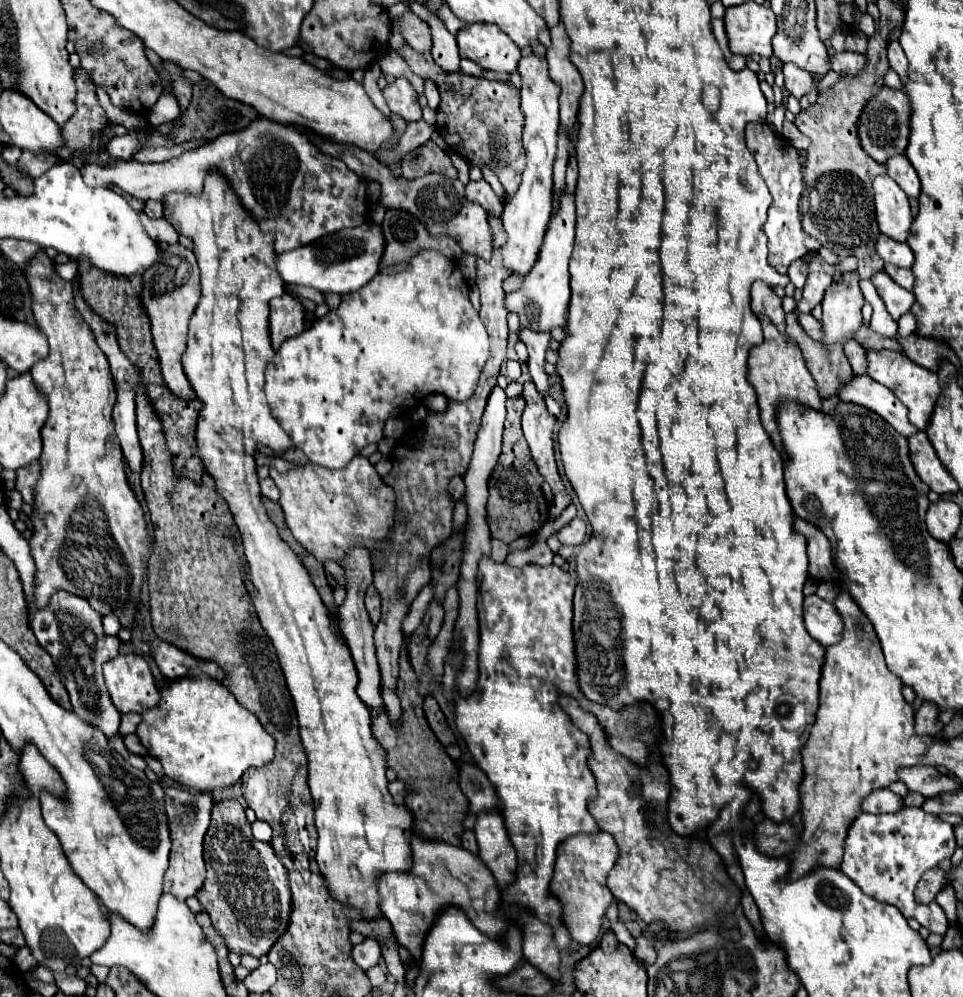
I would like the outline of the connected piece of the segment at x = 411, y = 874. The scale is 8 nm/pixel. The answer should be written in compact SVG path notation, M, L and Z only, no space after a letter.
M412 838L412 868L406 872L388 872L378 876L378 894L382 916L390 920L394 936L402 948L406 948L416 960L422 954L422 938L432 926L438 910L448 904L462 906L468 918L478 930L490 936L502 936L506 922L498 918L500 890L490 868L464 848L450 846L446 842Z

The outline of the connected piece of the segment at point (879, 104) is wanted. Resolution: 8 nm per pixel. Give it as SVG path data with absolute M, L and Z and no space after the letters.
M882 86L880 92L868 100L858 120L858 138L864 152L878 164L886 164L892 156L904 154L908 146L908 116L910 116L910 102L906 100L904 92Z

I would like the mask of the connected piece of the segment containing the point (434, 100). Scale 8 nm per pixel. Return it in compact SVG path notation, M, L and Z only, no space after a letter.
M426 82L426 98L428 98L428 106L432 108L432 110L436 110L438 108L438 104L440 104L440 94L438 94L438 88L436 88L436 84L434 82Z

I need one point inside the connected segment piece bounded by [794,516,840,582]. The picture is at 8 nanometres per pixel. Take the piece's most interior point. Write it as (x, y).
(821, 568)

